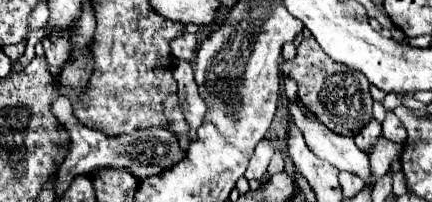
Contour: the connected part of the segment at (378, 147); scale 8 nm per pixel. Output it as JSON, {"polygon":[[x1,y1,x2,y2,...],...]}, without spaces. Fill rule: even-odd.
{"polygon":[[379,136,377,142,371,146,371,152,369,152,369,160,371,160,371,168,375,170,375,174,385,174,391,166,391,162,395,158,399,158,401,154,401,144,395,144,395,142,389,142,385,136]]}

